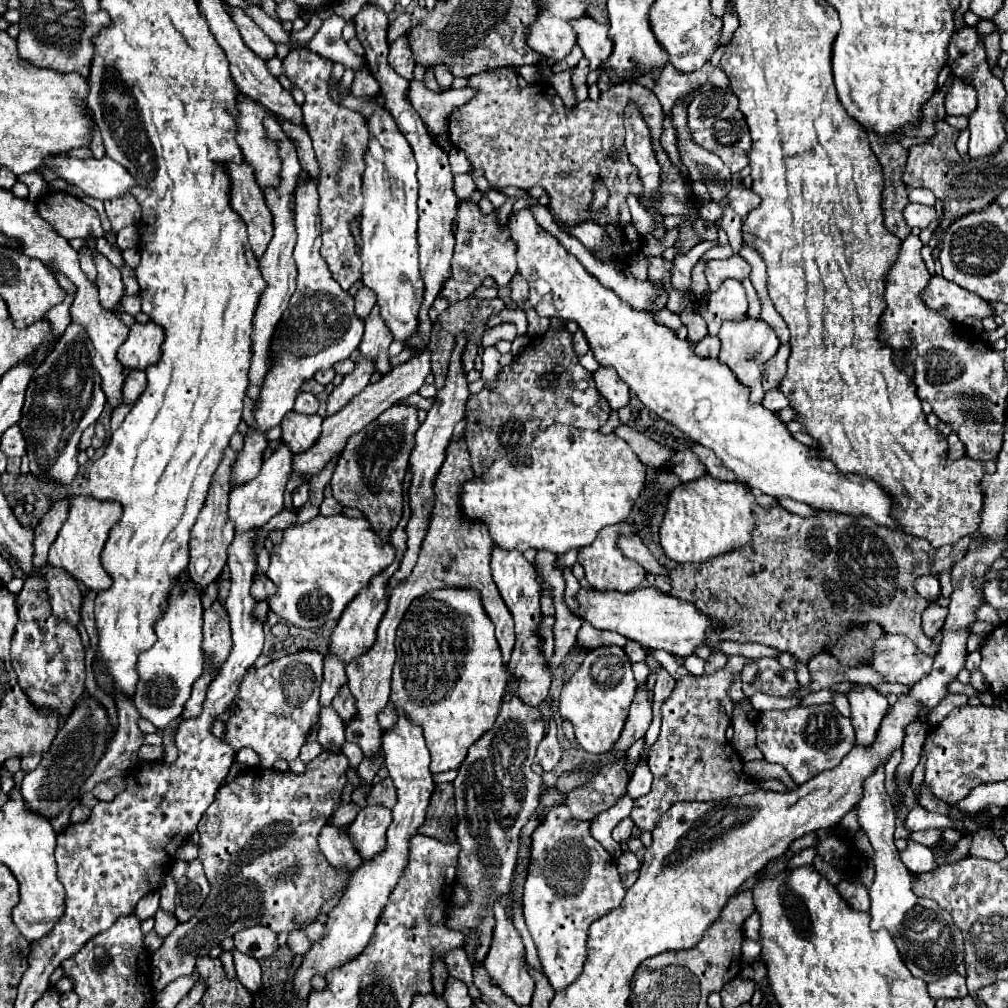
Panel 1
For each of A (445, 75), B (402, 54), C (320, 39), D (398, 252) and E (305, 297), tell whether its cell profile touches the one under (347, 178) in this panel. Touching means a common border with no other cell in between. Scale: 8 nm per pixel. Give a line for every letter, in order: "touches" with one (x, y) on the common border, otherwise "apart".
A: apart
B: apart
C: touches (317, 54)
D: touches (364, 166)
E: touches (321, 241)

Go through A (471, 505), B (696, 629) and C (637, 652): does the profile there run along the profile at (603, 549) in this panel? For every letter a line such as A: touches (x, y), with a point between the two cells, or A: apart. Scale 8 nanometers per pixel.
A: touches (598, 533)
B: touches (615, 589)
C: apart

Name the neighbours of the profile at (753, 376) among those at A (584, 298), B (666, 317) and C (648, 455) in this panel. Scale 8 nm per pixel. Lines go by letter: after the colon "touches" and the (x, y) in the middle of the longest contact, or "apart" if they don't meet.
A: touches (738, 381)
B: apart
C: apart

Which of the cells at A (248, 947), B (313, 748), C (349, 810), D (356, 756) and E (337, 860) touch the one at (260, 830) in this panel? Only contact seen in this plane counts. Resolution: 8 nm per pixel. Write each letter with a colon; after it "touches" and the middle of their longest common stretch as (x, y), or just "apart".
A: touches (255, 926)
B: touches (314, 757)
C: touches (331, 814)
D: touches (347, 759)
E: touches (326, 858)

